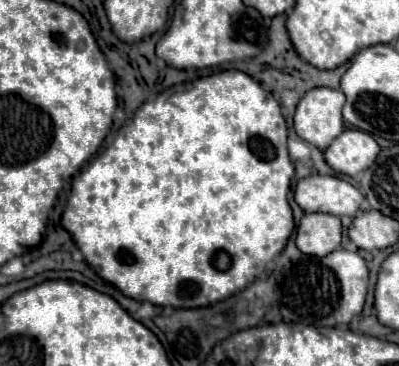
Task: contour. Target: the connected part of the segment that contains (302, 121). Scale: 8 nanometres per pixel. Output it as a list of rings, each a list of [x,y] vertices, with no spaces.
[[[315,87],[303,95],[295,113],[295,131],[321,151],[345,129],[341,109],[345,93],[331,87]]]

